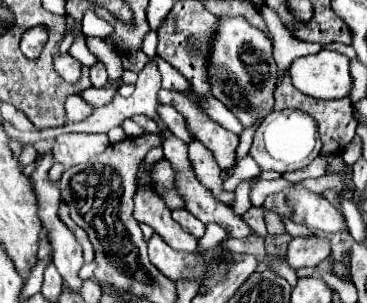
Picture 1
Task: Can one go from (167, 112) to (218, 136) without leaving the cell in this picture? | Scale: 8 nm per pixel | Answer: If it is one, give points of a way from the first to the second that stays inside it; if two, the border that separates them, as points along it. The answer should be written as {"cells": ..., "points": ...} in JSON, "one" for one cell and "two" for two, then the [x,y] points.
{"cells":"two","points":[[162,104],[172,105],[173,107],[175,107],[177,111],[179,111],[179,113],[181,113],[184,116],[194,136],[194,139]]}

